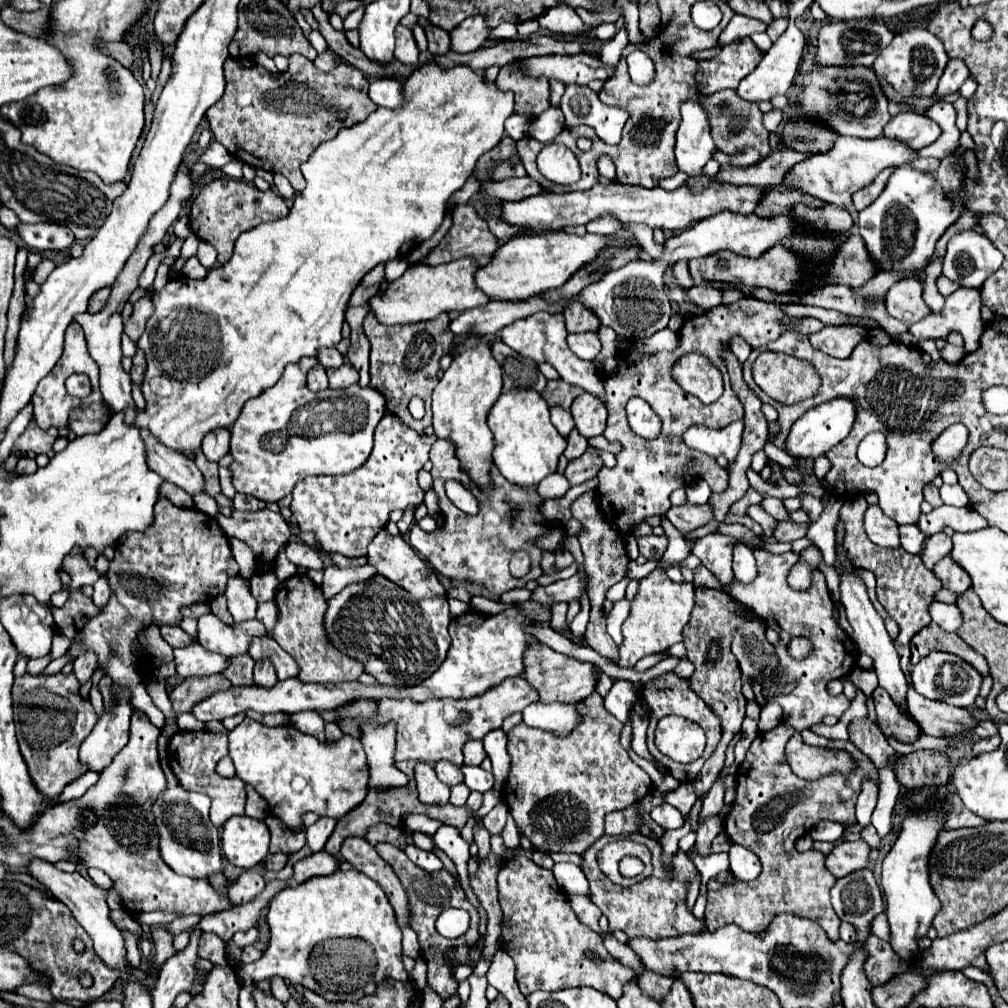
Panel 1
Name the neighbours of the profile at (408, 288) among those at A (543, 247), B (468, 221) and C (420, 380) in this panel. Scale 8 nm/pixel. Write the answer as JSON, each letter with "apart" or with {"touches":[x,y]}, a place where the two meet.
{"A":{"touches":[477,286]},"B":{"touches":[450,261]},"C":{"touches":[406,323]}}

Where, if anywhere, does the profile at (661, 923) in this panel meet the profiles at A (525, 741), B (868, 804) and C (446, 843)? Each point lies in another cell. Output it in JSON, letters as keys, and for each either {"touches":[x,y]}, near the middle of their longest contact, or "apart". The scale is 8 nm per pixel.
{"A":{"touches":[593,844]},"B":"apart","C":"apart"}

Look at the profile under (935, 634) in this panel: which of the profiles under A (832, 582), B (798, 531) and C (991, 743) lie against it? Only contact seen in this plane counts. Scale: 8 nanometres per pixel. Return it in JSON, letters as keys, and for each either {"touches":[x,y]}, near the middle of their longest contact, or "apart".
{"A":"apart","B":"apart","C":"apart"}

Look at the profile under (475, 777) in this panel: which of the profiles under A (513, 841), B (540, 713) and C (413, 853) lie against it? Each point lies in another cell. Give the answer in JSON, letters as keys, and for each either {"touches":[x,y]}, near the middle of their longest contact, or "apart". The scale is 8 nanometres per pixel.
{"A":"apart","B":"apart","C":"apart"}

